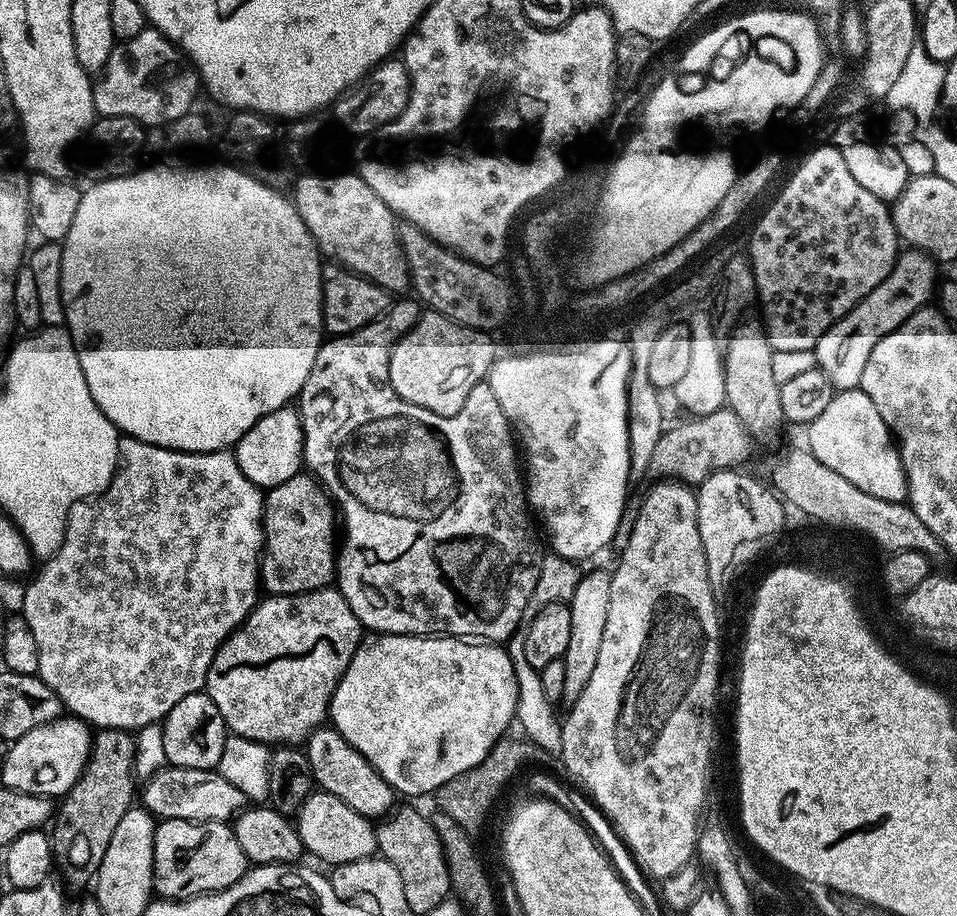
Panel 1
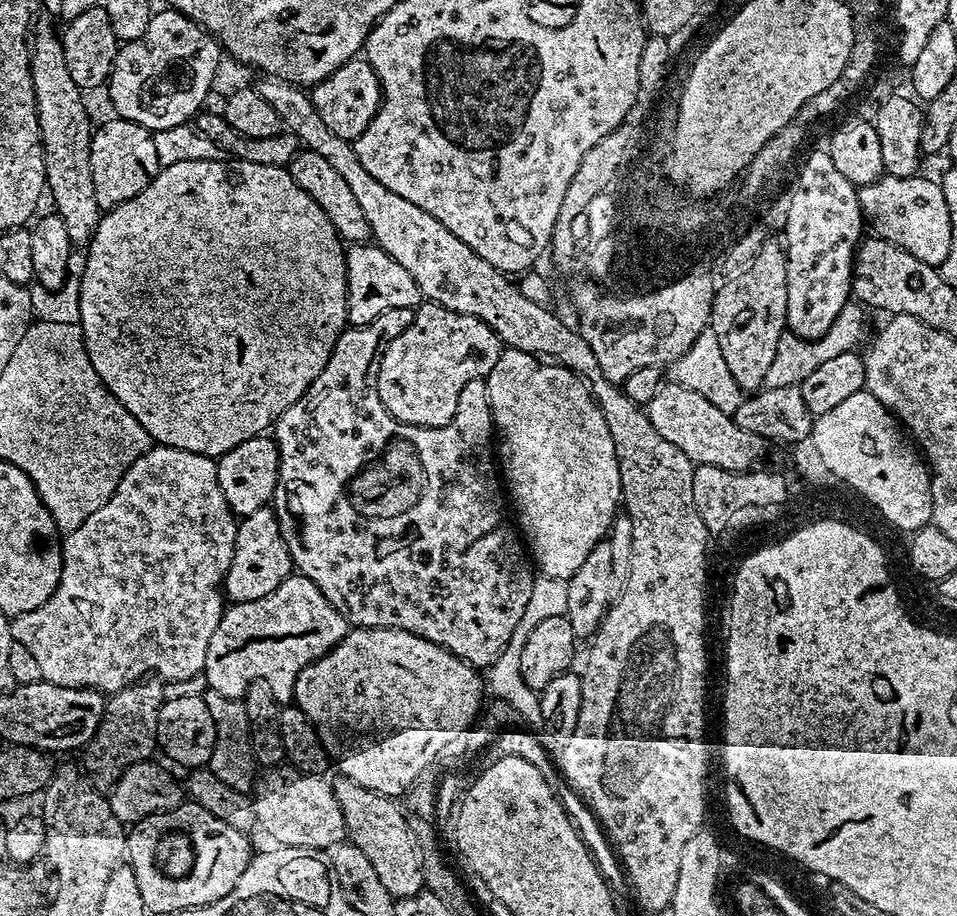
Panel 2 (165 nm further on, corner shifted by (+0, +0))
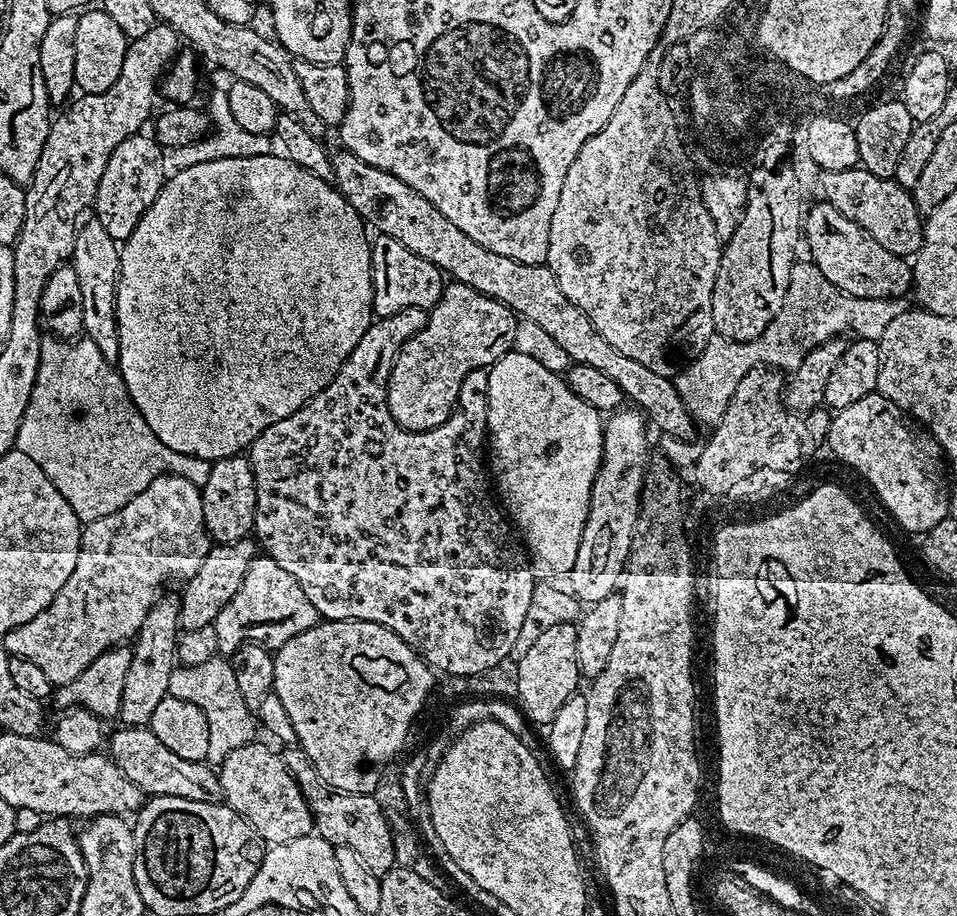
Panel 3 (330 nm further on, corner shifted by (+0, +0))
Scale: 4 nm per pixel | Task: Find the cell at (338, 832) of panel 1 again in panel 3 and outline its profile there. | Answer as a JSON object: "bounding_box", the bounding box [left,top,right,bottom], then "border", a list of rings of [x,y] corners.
{"bounding_box":[218,742,315,845],"border":[[[251,742],[238,746],[233,752],[218,765],[222,790],[224,791],[224,803],[234,809],[242,819],[264,839],[265,845],[285,844],[294,842],[294,838],[302,838],[313,833],[315,820],[305,796],[298,786],[298,782],[290,774],[290,770],[284,765],[283,755],[279,751],[267,748],[264,744]]]}

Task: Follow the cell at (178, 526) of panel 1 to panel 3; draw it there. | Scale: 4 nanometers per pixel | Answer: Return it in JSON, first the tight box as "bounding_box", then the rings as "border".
{"bounding_box":[2,476,214,686],"border":[[[159,476],[154,478],[154,482],[150,482],[150,486],[146,486],[146,490],[142,490],[142,494],[134,494],[134,498],[130,498],[130,502],[126,502],[126,506],[122,506],[122,510],[114,510],[114,514],[106,514],[106,518],[87,521],[80,533],[80,553],[78,554],[78,566],[74,566],[74,574],[70,574],[70,578],[66,578],[66,586],[62,586],[62,590],[58,590],[54,602],[50,602],[50,606],[46,606],[46,610],[42,610],[42,614],[38,614],[38,618],[30,618],[30,622],[10,630],[3,636],[2,643],[6,646],[8,655],[26,658],[26,662],[35,662],[46,673],[46,678],[50,678],[53,686],[59,686],[78,678],[78,674],[82,674],[82,670],[86,670],[86,666],[90,666],[90,662],[94,662],[94,658],[98,658],[106,650],[131,641],[135,637],[136,631],[142,626],[142,618],[146,618],[146,614],[150,614],[150,606],[154,606],[162,589],[167,585],[164,583],[167,580],[186,582],[190,578],[194,578],[194,570],[198,570],[198,566],[202,566],[202,558],[206,558],[206,554],[214,547],[202,518],[200,490],[201,485],[190,482],[181,476]]]}

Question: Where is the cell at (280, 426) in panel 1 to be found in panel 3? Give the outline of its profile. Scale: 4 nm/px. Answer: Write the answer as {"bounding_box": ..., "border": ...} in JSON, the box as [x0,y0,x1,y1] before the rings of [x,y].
{"bounding_box":[200,454,256,544],"border":[[[241,454],[212,461],[210,478],[206,478],[200,493],[204,525],[209,537],[216,544],[229,544],[249,539],[256,513],[256,487],[247,455]]]}

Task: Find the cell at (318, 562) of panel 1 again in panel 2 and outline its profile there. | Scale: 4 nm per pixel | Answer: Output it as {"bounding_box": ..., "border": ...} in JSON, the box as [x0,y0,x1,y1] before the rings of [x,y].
{"bounding_box":[223,507,293,604],"border":[[[271,507],[254,510],[254,514],[243,517],[236,526],[234,558],[224,579],[223,593],[231,603],[241,604],[254,598],[266,598],[288,576],[293,575],[292,555],[284,539],[280,537],[282,520],[271,512]]]}

